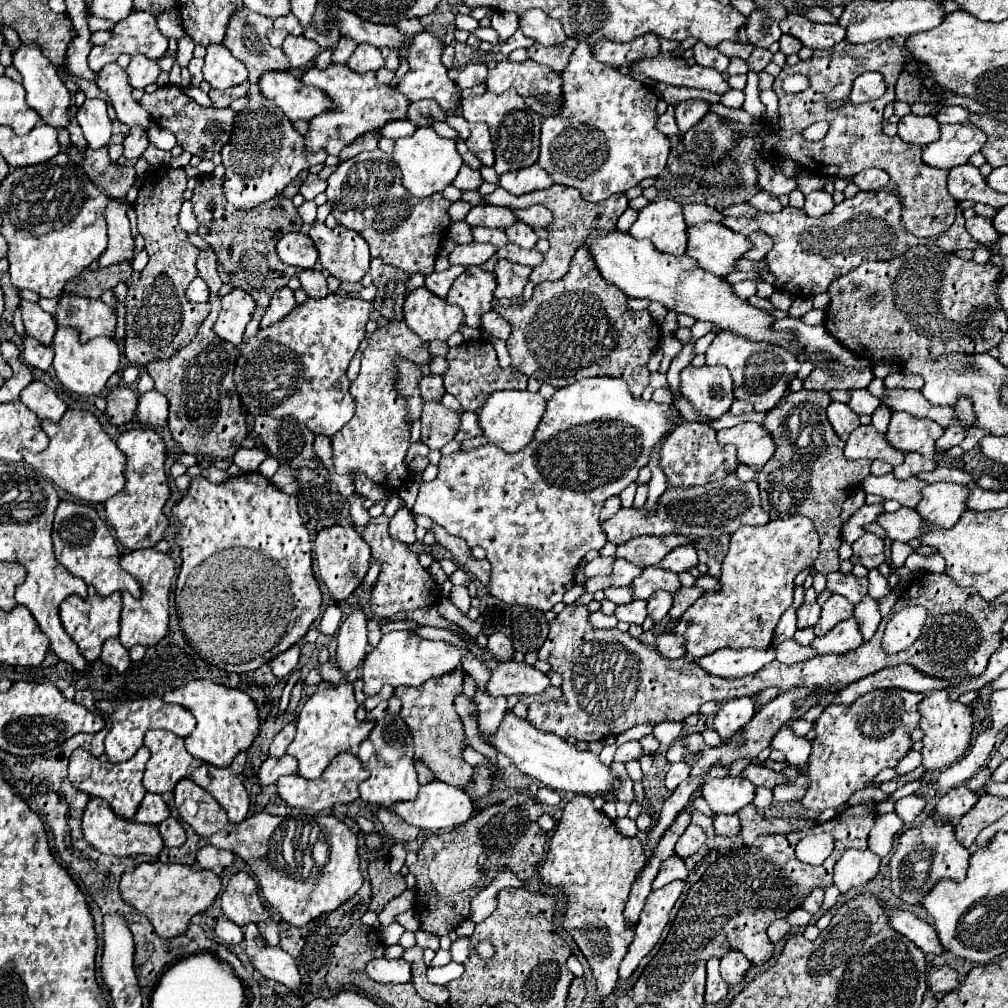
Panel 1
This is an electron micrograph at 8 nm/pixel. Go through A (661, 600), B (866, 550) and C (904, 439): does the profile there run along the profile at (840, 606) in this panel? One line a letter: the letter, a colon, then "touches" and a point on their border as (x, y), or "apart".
A: apart
B: apart
C: apart

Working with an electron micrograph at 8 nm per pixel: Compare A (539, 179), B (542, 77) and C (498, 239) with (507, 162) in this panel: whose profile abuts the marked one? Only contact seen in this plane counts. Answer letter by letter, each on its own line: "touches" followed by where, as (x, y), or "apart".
A: touches (517, 169)
B: touches (520, 95)
C: apart

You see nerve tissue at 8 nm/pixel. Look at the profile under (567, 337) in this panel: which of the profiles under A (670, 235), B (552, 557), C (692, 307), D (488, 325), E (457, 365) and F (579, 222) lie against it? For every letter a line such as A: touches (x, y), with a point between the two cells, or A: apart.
A: apart
B: touches (607, 376)
C: touches (602, 276)
D: touches (506, 321)
E: touches (519, 370)
F: touches (565, 273)

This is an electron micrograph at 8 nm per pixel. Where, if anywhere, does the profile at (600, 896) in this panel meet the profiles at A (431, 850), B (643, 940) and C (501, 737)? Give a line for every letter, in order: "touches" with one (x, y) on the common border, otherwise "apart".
A: touches (543, 857)
B: touches (625, 953)
C: touches (583, 794)

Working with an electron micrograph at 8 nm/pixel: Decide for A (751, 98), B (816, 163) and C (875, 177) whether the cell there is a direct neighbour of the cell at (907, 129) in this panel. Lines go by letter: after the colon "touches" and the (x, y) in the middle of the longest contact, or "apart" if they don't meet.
A: apart
B: touches (908, 142)
C: apart

